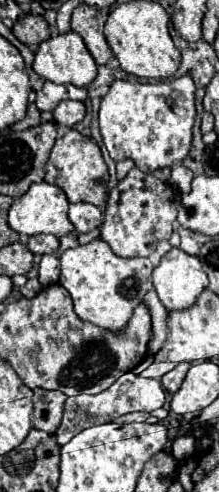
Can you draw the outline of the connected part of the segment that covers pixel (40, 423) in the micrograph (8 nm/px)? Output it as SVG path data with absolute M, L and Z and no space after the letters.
M34 388L34 428L44 430L48 434L54 434L60 426L62 412L64 412L64 400L66 394L58 390L44 390Z

